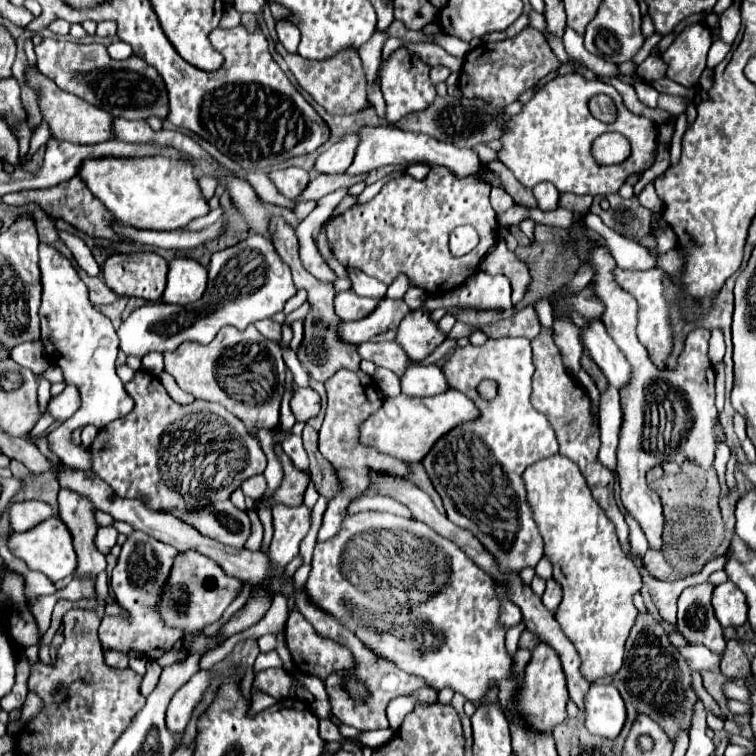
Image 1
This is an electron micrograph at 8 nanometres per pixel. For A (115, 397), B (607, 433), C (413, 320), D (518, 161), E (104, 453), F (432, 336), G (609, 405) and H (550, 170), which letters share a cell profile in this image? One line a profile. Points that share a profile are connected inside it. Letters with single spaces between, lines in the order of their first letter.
A
B G
C F
D H
E

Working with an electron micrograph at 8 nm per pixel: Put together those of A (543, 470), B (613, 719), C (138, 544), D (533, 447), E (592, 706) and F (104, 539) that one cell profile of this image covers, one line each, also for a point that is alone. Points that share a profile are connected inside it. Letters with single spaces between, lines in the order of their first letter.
A
B E
C
D
F

